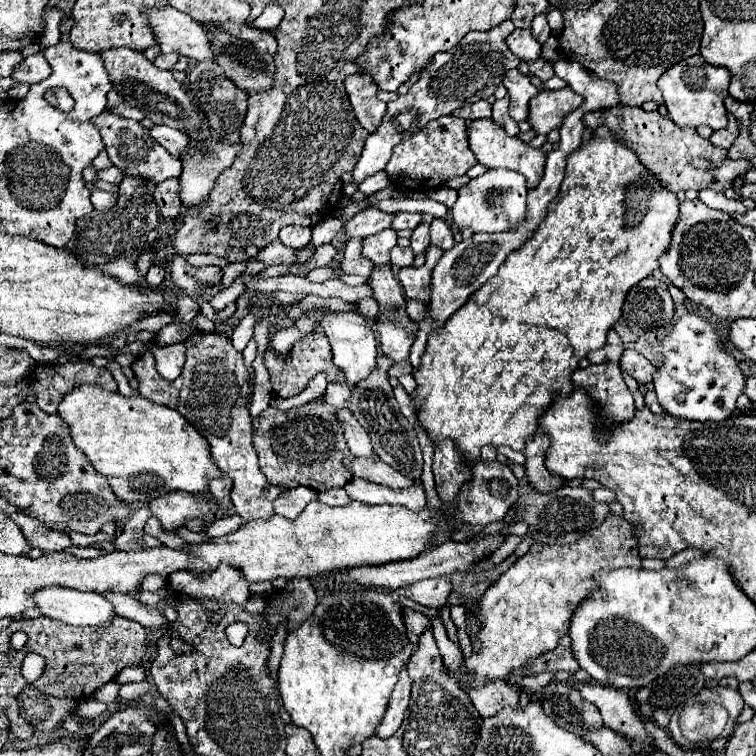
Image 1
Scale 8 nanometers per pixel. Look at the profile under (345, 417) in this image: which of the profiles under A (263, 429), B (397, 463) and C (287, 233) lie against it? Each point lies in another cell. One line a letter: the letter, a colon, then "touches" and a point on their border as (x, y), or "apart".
A: touches (343, 432)
B: touches (362, 428)
C: apart

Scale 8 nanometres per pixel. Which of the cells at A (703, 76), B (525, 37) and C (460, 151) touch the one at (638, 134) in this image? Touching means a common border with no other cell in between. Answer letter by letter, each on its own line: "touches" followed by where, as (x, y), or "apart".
A: touches (679, 124)
B: apart
C: apart

